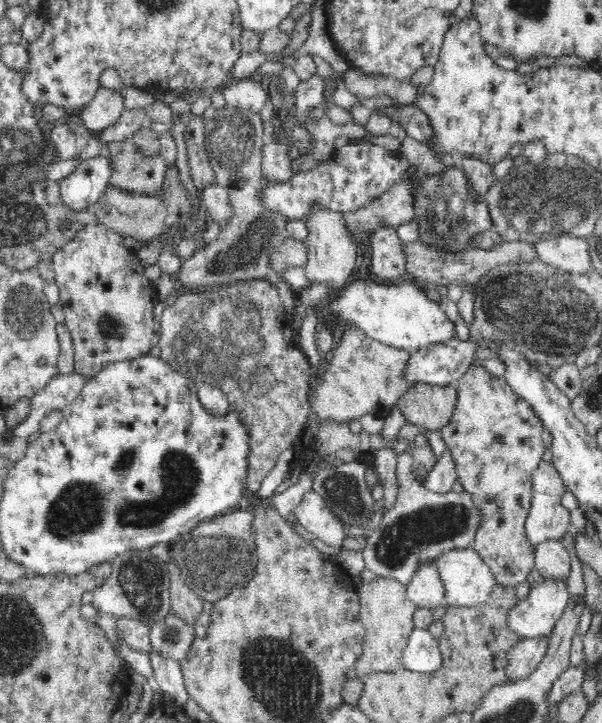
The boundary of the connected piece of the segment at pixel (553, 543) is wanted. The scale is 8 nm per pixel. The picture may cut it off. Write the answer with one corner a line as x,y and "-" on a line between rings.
559,539
541,542
534,547
536,570
542,577
566,579
569,576
569,552

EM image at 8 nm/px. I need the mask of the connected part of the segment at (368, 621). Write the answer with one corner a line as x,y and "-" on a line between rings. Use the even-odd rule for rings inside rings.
378,576
370,583
359,583
357,591
360,597
359,617
365,629
363,653
356,660
356,671
359,678
372,673
391,673
403,668
402,658
406,640
411,634
412,611
415,606
404,594
405,585
393,578

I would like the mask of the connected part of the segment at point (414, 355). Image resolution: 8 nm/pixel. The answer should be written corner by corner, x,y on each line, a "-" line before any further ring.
458,337
450,346
432,346
409,351
401,372
403,382
411,388
417,383
446,386
455,382
471,367
480,343
462,341

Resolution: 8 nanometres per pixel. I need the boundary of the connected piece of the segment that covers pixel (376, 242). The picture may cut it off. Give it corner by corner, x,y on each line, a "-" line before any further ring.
379,229
371,238
371,253
369,259
371,274
380,278
396,278
406,274
404,270
404,253
402,242
396,236
396,229

